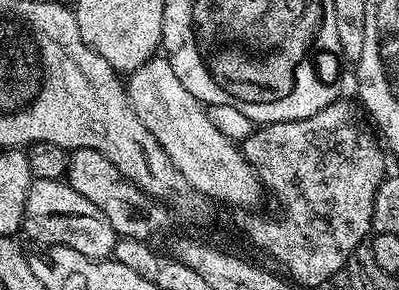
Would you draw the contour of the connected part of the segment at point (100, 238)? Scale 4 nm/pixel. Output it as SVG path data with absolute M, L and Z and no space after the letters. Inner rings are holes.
M33 179L26 194L22 232L36 243L33 245L70 246L70 250L78 250L78 254L86 254L91 260L109 259L118 239L110 218L106 218L94 202L86 202L86 198L63 179Z

